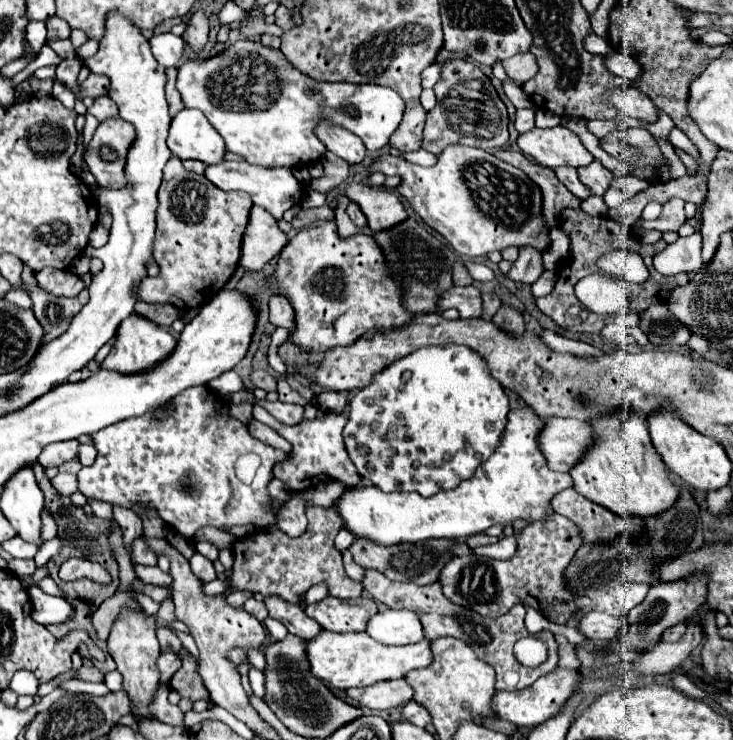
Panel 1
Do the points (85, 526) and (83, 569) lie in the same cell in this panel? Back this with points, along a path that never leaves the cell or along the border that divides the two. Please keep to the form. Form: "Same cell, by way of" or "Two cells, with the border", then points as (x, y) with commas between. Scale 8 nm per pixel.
Two cells, with the border (59, 579), (59, 569), (67, 559), (88, 559), (89, 561), (102, 565), (110, 573), (110, 576), (112, 577), (112, 583), (109, 586), (107, 586)

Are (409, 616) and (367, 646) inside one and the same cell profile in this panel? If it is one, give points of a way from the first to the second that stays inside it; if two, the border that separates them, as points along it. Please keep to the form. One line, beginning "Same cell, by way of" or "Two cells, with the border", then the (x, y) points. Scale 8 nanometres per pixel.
Two cells, with the border (366, 632), (373, 639), (387, 645), (410, 645), (411, 643), (423, 641), (426, 638)

